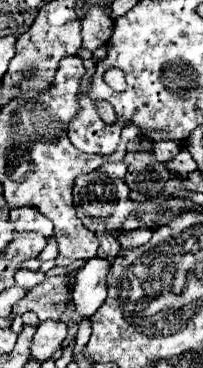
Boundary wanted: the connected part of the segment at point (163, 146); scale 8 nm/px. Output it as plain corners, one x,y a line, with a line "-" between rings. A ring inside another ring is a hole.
155,142
155,146
153,146
153,154
159,162
171,160
173,156
177,156
177,152
179,152
179,146
173,142

